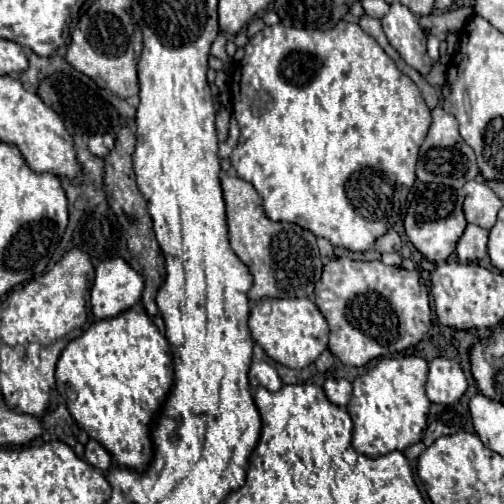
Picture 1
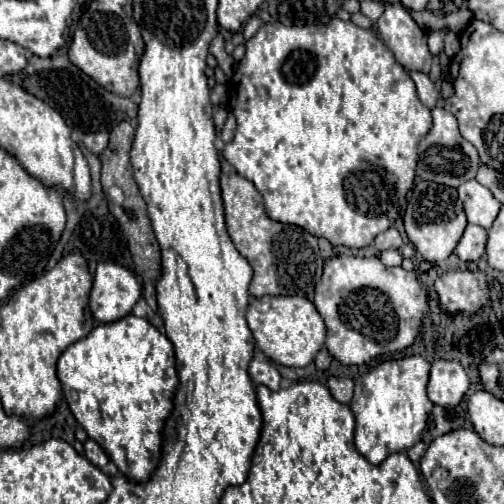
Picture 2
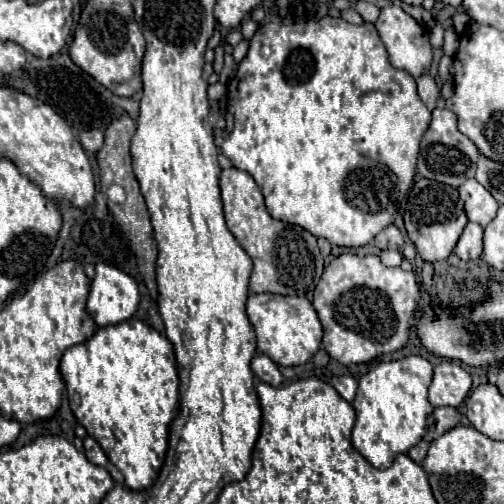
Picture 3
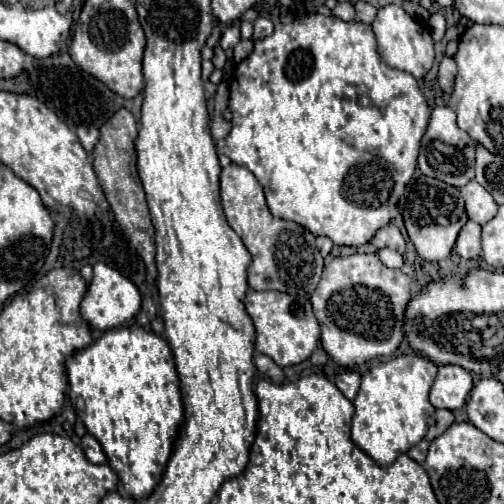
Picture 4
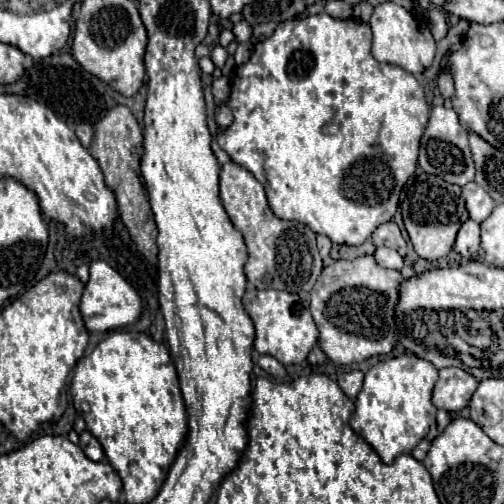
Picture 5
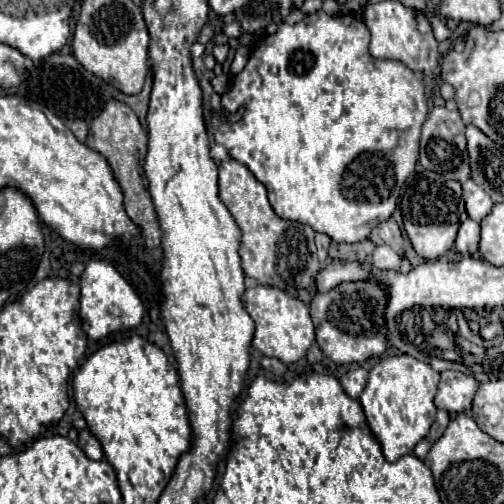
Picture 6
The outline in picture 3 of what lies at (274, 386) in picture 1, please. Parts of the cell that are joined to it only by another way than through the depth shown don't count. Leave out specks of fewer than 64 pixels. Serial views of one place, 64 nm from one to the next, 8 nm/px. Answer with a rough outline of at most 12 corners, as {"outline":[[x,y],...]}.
{"outline":[[256,354],[252,370],[266,384],[284,382],[278,366],[268,356]]}

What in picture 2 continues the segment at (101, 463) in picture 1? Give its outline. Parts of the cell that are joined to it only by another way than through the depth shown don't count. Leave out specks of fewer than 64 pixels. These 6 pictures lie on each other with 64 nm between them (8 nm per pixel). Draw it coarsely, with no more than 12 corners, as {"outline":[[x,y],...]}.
{"outline":[[94,440],[84,442],[84,456],[94,466],[108,464],[104,452]]}

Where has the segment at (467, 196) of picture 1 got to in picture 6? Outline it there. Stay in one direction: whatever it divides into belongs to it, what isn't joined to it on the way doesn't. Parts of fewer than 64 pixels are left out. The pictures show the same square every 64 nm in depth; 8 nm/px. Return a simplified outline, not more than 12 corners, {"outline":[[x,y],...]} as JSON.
{"outline":[[472,180],[462,184],[468,216],[476,222],[488,216],[494,202]]}

